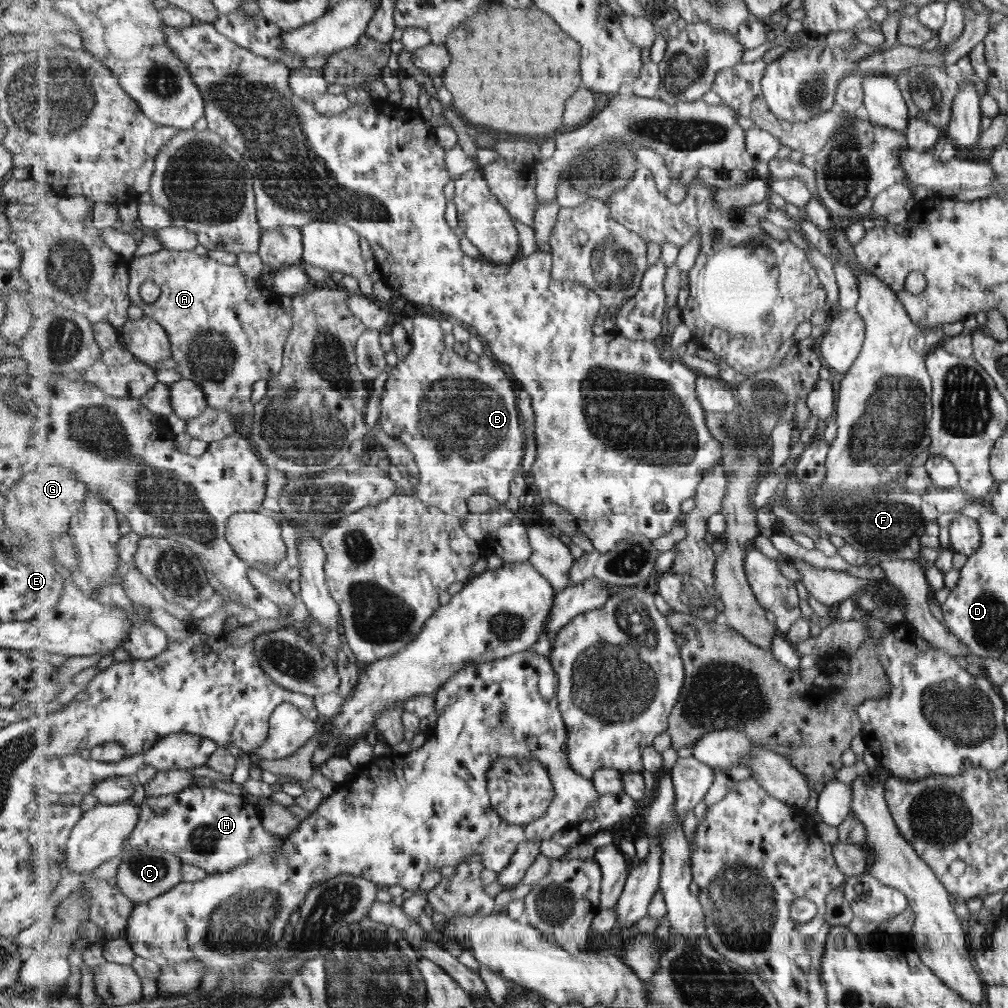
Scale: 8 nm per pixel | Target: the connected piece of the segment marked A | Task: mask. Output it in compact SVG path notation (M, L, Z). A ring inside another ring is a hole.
M161 249L157 252L154 251L154 253L151 253L148 256L132 260L130 270L130 296L132 297L132 302L143 310L144 315L156 320L169 334L169 339L171 340L173 348L173 358L177 362L175 370L181 374L181 378L193 380L193 382L200 384L201 387L204 388L205 393L207 393L209 405L211 407L227 410L227 412L231 412L233 416L237 416L239 420L243 420L243 425L239 425L239 433L251 440L251 426L255 424L256 412L255 404L252 402L254 384L260 380L269 381L281 372L281 369L284 367L285 346L288 343L288 339L293 328L292 316L289 316L289 314L287 314L283 309L281 297L274 294L273 290L268 290L268 288L263 286L257 280L251 280L245 277L243 272L236 265L227 266L227 264L221 264L221 262L217 262L217 260L209 258L206 254L203 256L197 256L193 251L173 251L166 249ZM147 280L153 281L153 283L157 284L162 290L157 300L151 303L143 302L141 296L139 296L141 284L143 284L143 282L147 282Z

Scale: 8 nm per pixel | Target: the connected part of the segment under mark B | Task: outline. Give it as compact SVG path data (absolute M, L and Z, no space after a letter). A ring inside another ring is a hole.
M418 315L412 322L413 332L408 335L411 350L403 361L397 361L386 380L379 400L378 422L386 434L400 440L413 454L420 477L419 483L413 487L414 495L426 505L461 519L467 518L472 496L491 495L501 504L511 496L511 482L521 467L527 444L515 383L507 378L503 368L497 366L497 360L489 353L471 362L465 356L445 348L445 332L435 318Z

